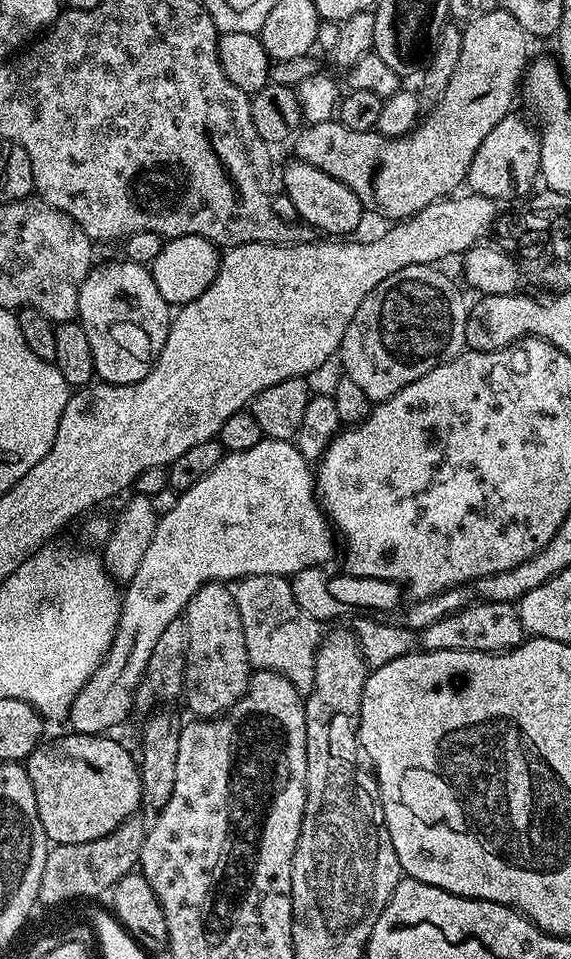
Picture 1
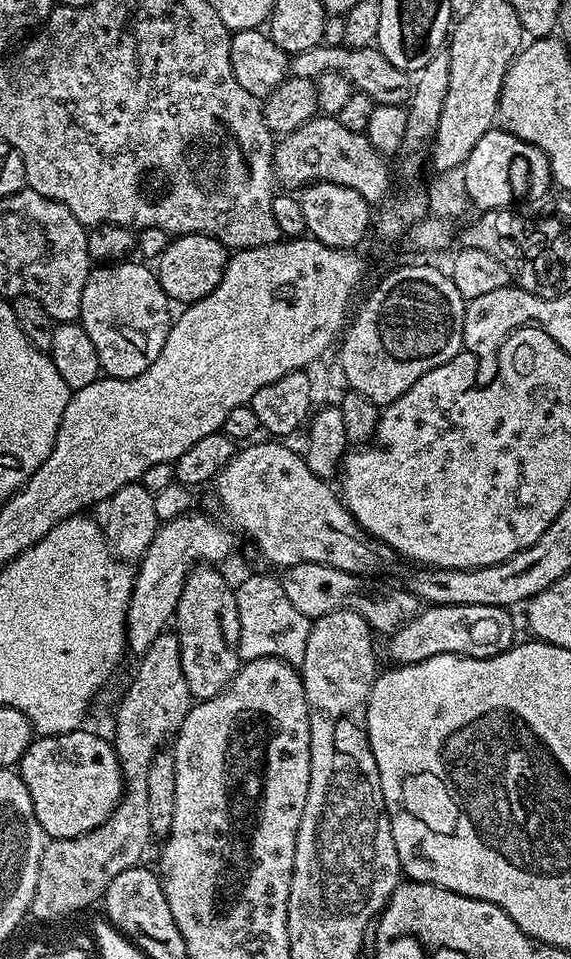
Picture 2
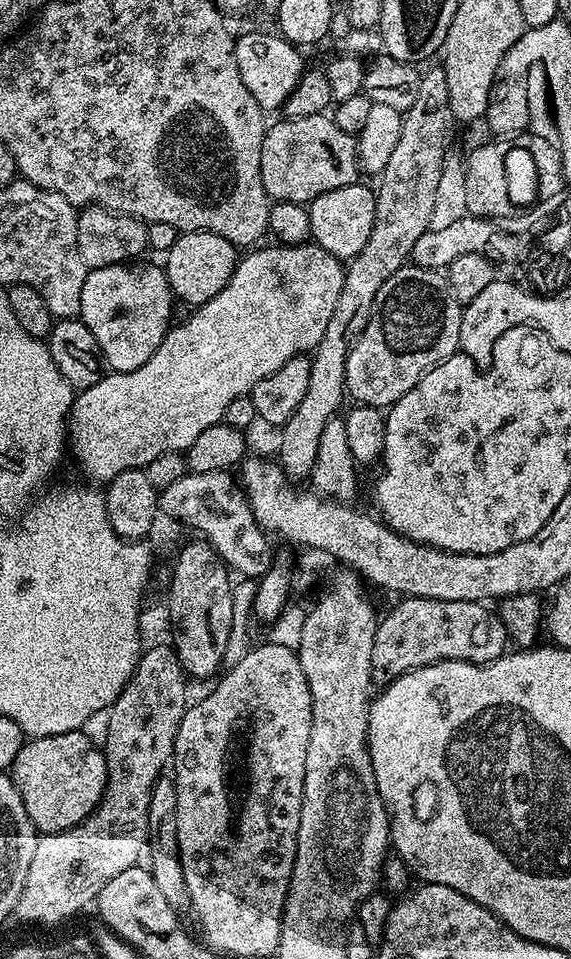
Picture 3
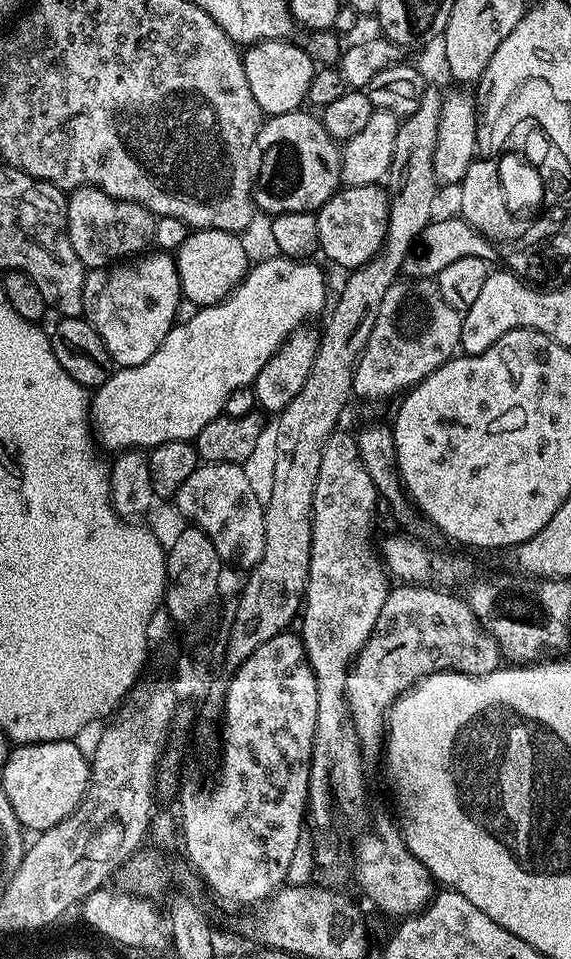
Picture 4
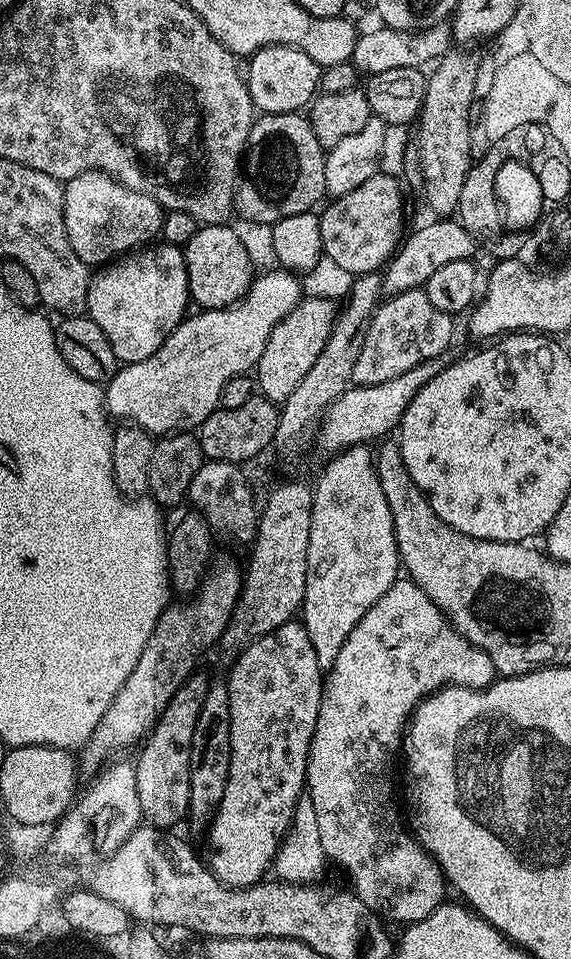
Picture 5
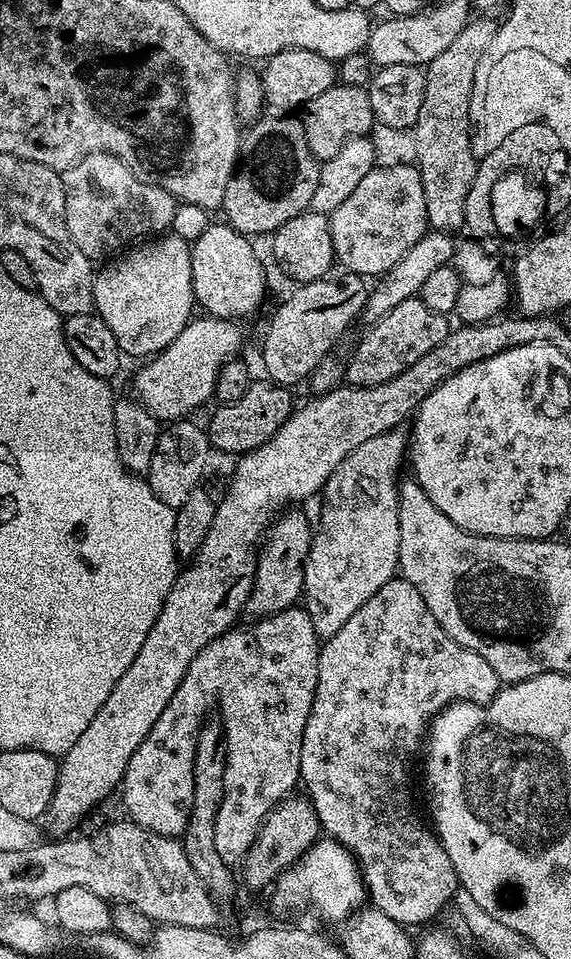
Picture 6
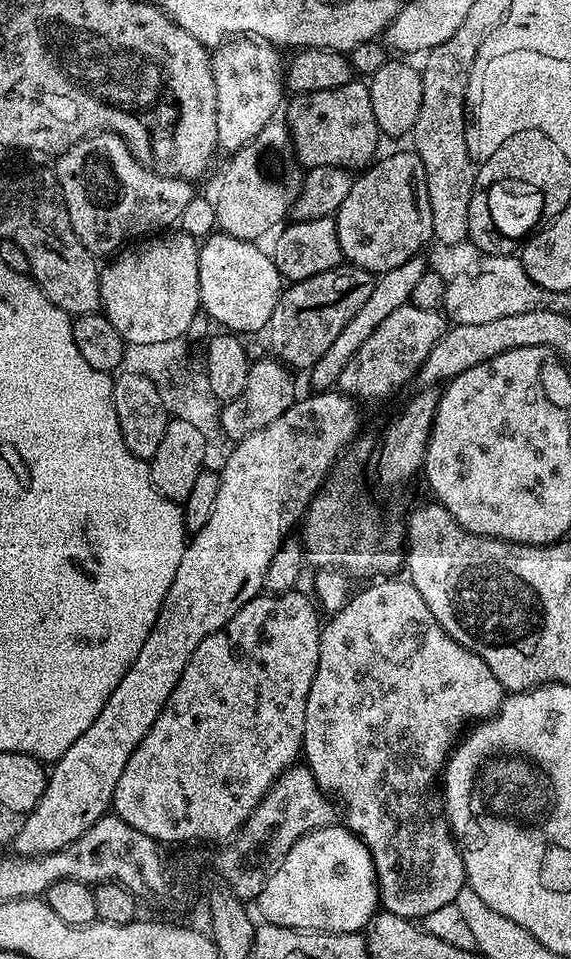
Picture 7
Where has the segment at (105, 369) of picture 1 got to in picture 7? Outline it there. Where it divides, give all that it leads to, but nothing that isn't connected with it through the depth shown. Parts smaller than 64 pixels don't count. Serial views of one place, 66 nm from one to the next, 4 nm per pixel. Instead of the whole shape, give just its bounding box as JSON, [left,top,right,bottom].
[100,230,201,345]

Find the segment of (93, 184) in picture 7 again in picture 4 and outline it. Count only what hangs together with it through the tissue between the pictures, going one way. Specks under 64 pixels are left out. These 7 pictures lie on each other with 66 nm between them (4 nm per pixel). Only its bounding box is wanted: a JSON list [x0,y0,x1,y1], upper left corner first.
[67,188,156,269]

